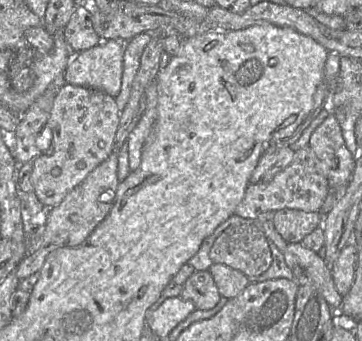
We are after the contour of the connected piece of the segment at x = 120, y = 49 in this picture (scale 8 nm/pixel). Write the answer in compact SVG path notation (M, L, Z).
M109 39L74 54L64 71L65 82L97 89L115 98L121 89L128 41Z

